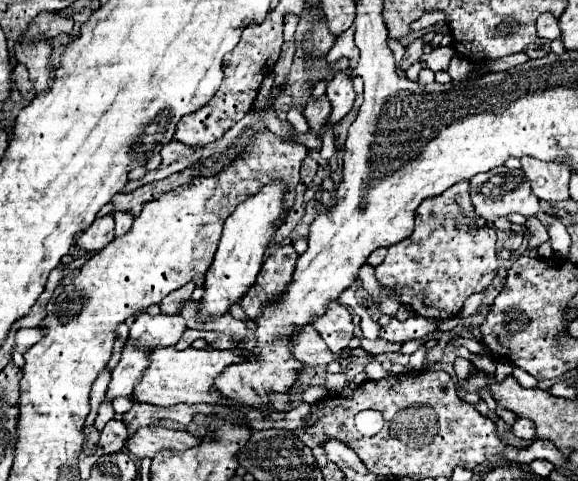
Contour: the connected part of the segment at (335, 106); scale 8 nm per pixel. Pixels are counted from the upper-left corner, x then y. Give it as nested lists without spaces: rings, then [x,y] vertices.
[[[336,73],[336,77],[332,77],[328,81],[328,89],[326,95],[332,103],[332,113],[328,115],[328,123],[338,123],[354,105],[354,89],[352,89],[352,77],[350,73]]]

